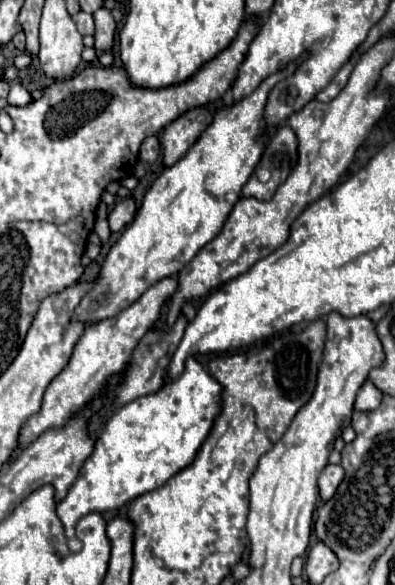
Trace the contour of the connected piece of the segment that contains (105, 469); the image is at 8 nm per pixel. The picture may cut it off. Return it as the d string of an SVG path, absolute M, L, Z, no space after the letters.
M190 357L176 381L166 383L154 395L140 397L120 407L106 421L104 429L96 437L92 455L84 461L76 481L68 489L68 495L56 507L72 553L82 549L80 541L74 537L78 519L88 513L120 509L142 493L162 487L174 473L194 461L202 441L220 413L220 391L222 387L218 381L214 381L210 373L206 373L202 365Z

